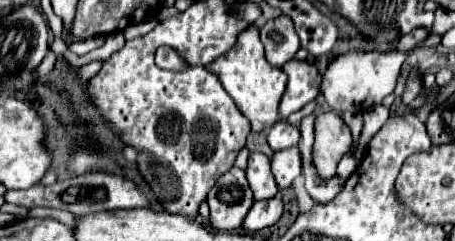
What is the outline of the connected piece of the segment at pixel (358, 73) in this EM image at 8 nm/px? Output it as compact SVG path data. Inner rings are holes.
M377 50L341 54L329 62L327 72L323 74L321 94L325 96L325 102L331 106L331 110L335 110L337 114L367 112L373 106L381 104L385 96L393 94L405 58L407 58L405 52L377 52Z

